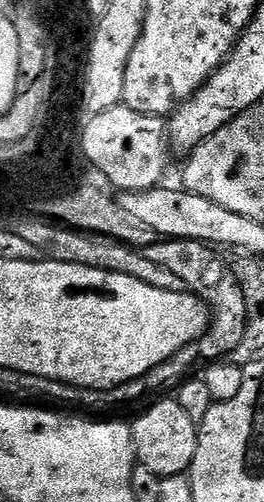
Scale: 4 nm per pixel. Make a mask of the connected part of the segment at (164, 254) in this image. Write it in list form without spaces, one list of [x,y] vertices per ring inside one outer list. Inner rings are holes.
[[[161,238],[145,246],[143,252],[147,260],[154,261],[154,265],[162,265],[162,269],[170,269],[170,273],[174,273],[174,277],[178,277],[178,281],[182,281],[185,288],[199,295],[214,312],[214,322],[200,339],[198,350],[205,364],[224,361],[229,353],[242,344],[242,337],[247,327],[245,316],[241,314],[244,310],[243,295],[239,284],[230,274],[225,260],[220,260],[215,255],[217,252],[209,244],[189,239]]]

